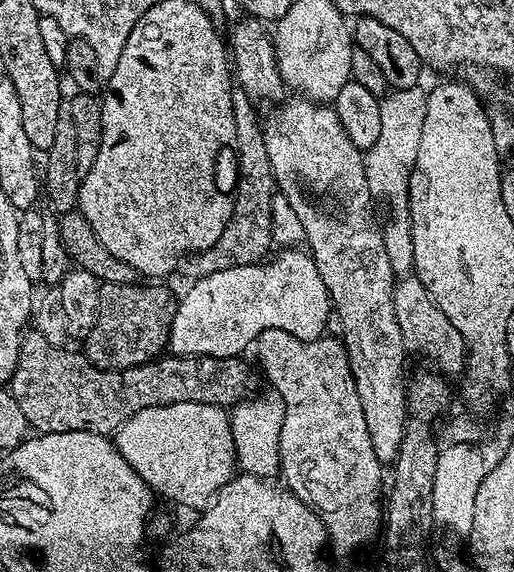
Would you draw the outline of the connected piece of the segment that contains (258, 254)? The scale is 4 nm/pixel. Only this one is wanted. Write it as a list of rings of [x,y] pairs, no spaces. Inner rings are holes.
[[[241,90],[233,91],[234,126],[236,127],[235,159],[238,161],[238,179],[234,185],[234,199],[230,222],[222,230],[222,238],[214,242],[205,252],[199,253],[196,268],[200,276],[214,274],[236,266],[259,264],[273,251],[272,241],[272,197],[274,181],[270,170],[270,158],[264,145],[262,120],[254,107],[254,101]],[[272,249],[272,251],[270,251]],[[270,251],[270,252],[268,252]],[[265,255],[265,256],[264,256]]]

